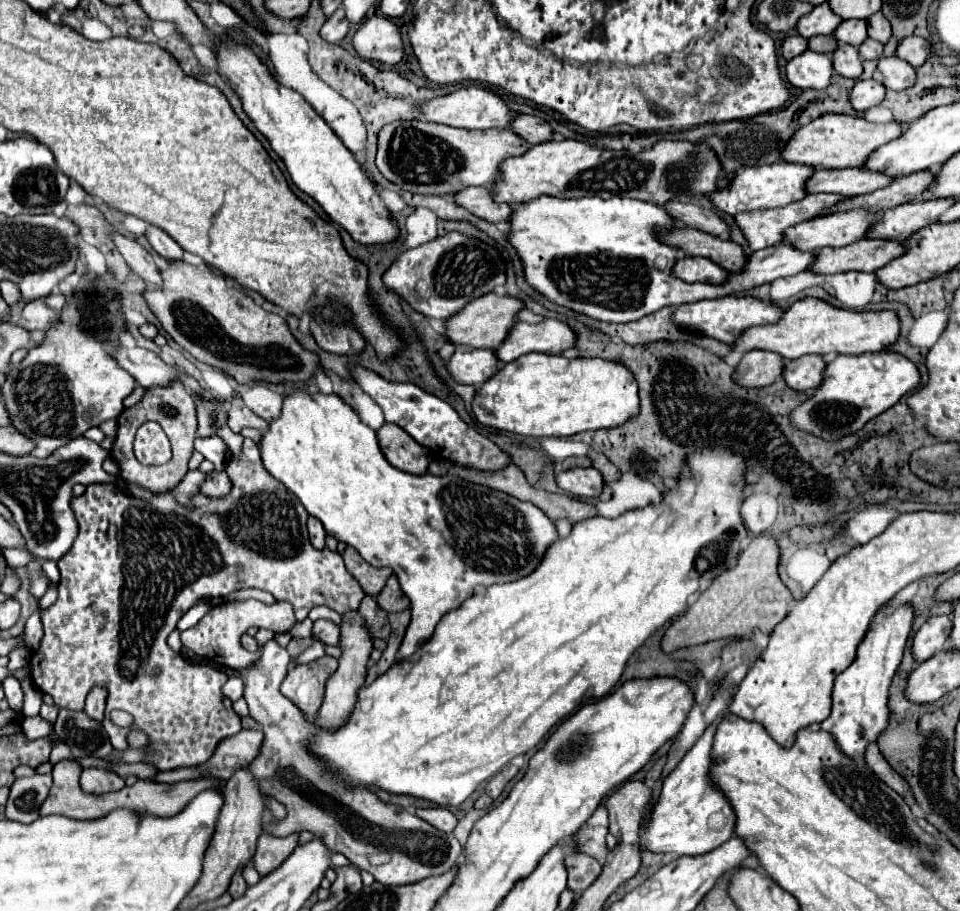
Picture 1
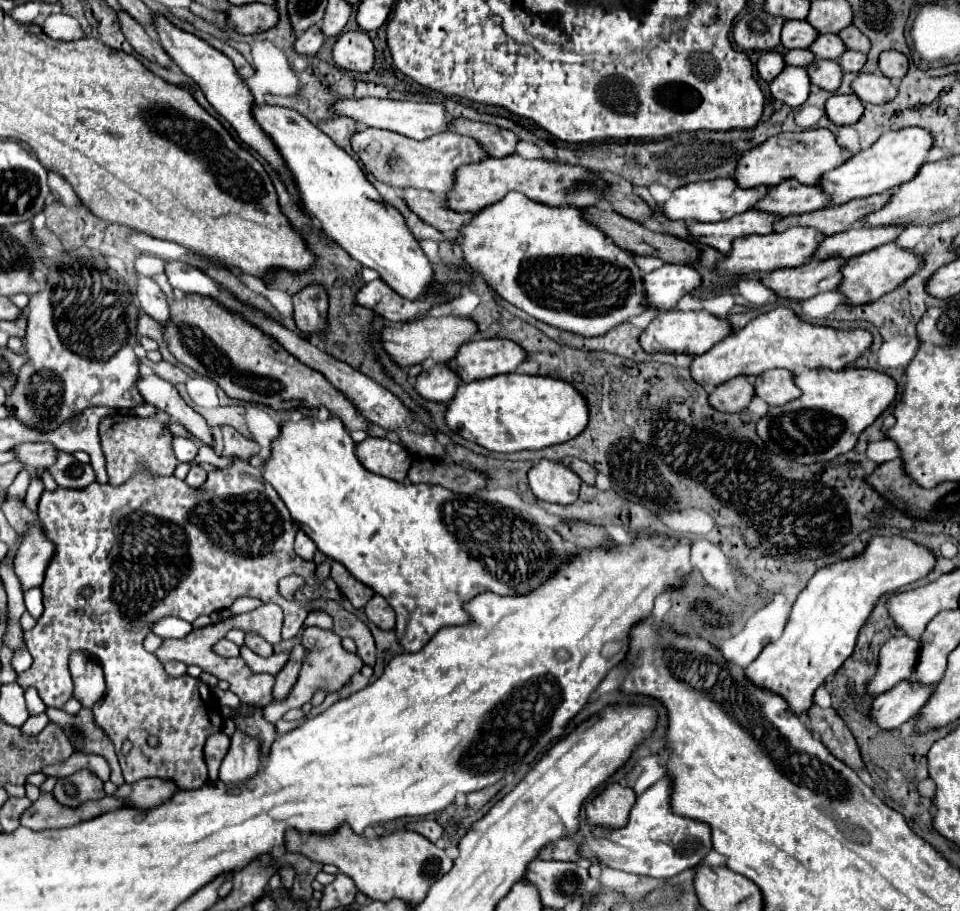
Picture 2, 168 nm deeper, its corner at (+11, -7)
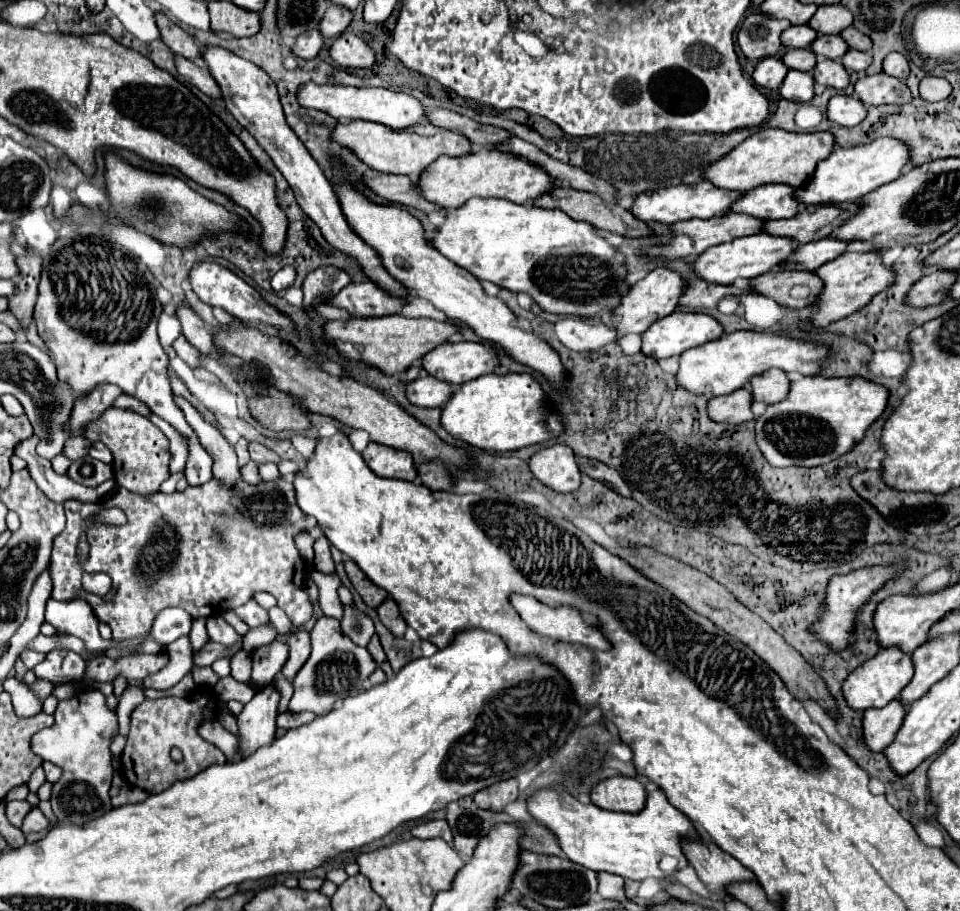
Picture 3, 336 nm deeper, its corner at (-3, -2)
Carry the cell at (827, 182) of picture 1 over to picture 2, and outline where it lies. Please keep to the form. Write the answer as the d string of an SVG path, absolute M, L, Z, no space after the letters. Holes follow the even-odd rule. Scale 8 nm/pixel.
M788 179L776 187L768 187L768 193L754 205L756 211L764 211L776 217L802 215L830 205L830 199L814 185L800 185Z

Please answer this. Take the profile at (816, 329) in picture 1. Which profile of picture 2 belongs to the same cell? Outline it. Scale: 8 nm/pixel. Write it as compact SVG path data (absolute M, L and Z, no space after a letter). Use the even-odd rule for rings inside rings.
M786 307L772 309L758 315L744 329L730 333L726 339L716 343L710 351L696 355L690 365L690 375L696 383L706 389L714 389L732 377L756 377L768 369L830 369L840 371L844 365L860 357L872 343L872 335L864 329L836 331L832 327L818 327L802 321Z

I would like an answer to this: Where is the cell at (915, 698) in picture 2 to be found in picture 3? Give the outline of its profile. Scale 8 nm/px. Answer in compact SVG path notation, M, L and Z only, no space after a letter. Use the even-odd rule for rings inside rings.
M894 698L884 708L868 708L864 712L864 738L866 746L874 752L882 752L890 742L894 742L894 736L898 734L898 728L902 726L906 714L906 706L900 698Z

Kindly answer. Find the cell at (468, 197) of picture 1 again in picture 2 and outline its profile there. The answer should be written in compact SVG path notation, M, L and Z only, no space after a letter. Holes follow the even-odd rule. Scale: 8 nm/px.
M404 189L404 203L428 225L450 235L460 231L460 227L470 219L470 213L456 213L444 207L444 199L432 191Z

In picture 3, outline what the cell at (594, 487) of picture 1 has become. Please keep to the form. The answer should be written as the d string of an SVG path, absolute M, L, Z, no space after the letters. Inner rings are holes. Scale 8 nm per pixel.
M564 444L538 450L530 458L530 470L542 484L562 494L574 492L582 484L582 474L574 460L574 452Z

